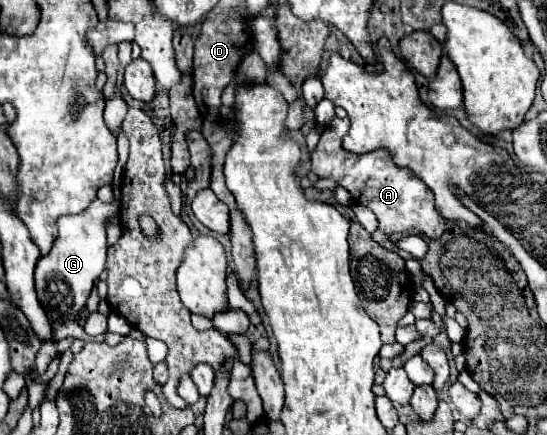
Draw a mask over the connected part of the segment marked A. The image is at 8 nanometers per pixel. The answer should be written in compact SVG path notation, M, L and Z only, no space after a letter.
M333 119L321 133L321 141L311 153L311 163L313 163L311 171L317 177L335 179L337 185L345 187L357 203L369 207L377 215L379 231L383 233L421 233L431 239L443 235L445 219L435 209L431 189L419 177L415 177L415 173L409 173L409 169L395 165L387 149L375 149L363 155L345 151L339 145L339 119Z

